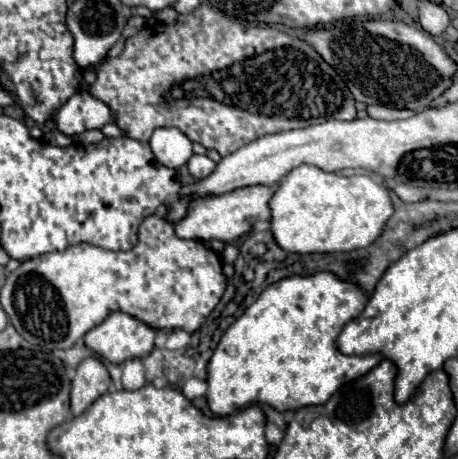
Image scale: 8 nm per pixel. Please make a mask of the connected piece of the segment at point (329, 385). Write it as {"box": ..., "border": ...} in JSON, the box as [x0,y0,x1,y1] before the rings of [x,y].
{"box":[205,274,381,416],"border":[[[321,274],[321,276],[289,276],[285,280],[279,280],[277,284],[271,284],[265,292],[261,292],[261,296],[225,330],[225,334],[221,336],[209,364],[207,364],[207,394],[205,394],[205,400],[207,400],[207,406],[209,410],[215,414],[215,416],[227,416],[227,414],[233,414],[235,410],[239,408],[245,408],[247,404],[269,404],[271,408],[275,408],[277,412],[287,412],[287,410],[297,410],[297,408],[303,408],[303,406],[319,406],[319,404],[325,404],[345,382],[353,382],[361,376],[365,376],[369,370],[373,370],[379,362],[381,362],[381,356],[379,354],[371,354],[371,356],[345,356],[341,354],[337,348],[335,348],[335,340],[337,336],[341,334],[343,326],[351,320],[355,320],[359,314],[361,314],[361,308],[365,308],[365,292],[361,292],[355,284],[345,284],[343,280],[337,280],[335,276],[331,274]]]}

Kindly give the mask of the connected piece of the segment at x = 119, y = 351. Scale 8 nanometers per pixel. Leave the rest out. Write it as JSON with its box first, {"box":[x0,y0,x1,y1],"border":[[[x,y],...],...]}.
{"box":[85,312,157,364],"border":[[[113,312],[105,322],[85,334],[85,346],[111,364],[121,364],[129,358],[145,358],[153,350],[157,332],[141,324],[125,312]]]}

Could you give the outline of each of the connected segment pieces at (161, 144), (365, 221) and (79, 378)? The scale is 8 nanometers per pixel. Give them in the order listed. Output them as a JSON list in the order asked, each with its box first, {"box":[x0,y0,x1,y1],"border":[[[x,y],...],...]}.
[{"box":[149,128,193,168],"border":[[[157,128],[149,140],[155,158],[167,168],[179,168],[193,156],[193,144],[177,128]]]},{"box":[269,164,393,254],"border":[[[303,164],[301,168],[295,168],[293,172],[289,172],[289,176],[281,184],[277,184],[275,196],[271,198],[269,206],[273,216],[271,232],[277,244],[287,252],[297,252],[297,254],[349,252],[355,248],[365,248],[381,236],[387,220],[393,216],[393,202],[383,182],[371,178],[369,174],[347,178],[335,172],[321,172],[319,168],[313,168],[307,164]]]},{"box":[71,356,111,416],"border":[[[95,356],[83,360],[71,382],[71,412],[79,416],[85,412],[99,396],[103,396],[111,386],[111,378]]]}]

